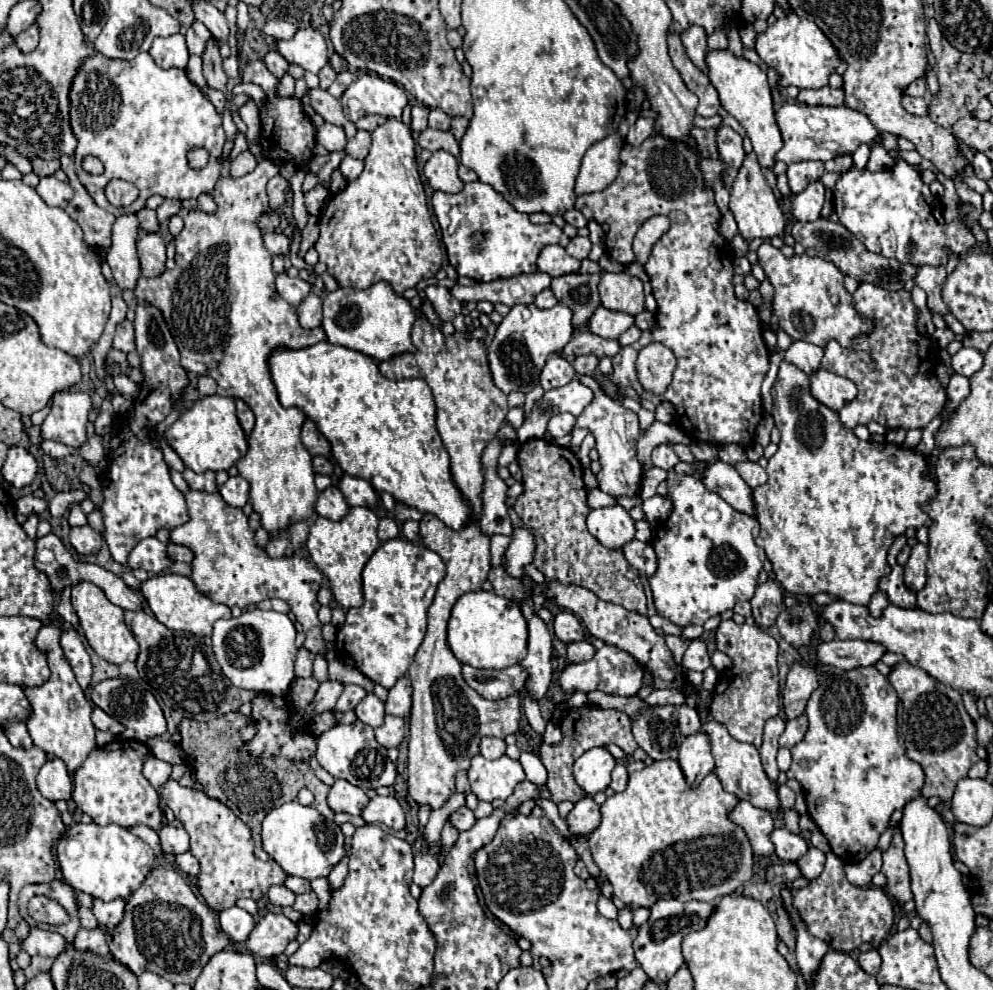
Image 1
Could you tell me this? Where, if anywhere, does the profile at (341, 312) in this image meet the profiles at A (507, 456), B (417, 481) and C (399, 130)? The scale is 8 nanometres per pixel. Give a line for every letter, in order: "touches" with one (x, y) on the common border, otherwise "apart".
A: apart
B: touches (353, 349)
C: touches (373, 284)

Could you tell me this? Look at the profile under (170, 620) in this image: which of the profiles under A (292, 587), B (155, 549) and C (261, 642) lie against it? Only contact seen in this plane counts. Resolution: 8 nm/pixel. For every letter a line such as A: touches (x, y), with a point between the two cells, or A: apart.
A: touches (207, 594)
B: touches (160, 573)
C: touches (219, 620)

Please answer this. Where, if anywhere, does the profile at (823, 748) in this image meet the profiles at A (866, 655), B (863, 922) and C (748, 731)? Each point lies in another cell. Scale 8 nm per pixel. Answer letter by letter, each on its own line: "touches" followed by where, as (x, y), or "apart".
A: touches (855, 668)
B: touches (838, 857)
C: apart

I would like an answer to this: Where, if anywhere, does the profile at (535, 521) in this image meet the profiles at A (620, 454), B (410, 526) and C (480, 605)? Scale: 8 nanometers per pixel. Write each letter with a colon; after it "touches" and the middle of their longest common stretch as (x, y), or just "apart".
A: touches (587, 502)
B: apart
C: apart

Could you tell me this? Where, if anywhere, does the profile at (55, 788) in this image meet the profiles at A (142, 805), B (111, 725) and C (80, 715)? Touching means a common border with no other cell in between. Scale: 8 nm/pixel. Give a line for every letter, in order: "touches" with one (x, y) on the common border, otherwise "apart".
A: touches (72, 788)
B: apart
C: touches (62, 762)

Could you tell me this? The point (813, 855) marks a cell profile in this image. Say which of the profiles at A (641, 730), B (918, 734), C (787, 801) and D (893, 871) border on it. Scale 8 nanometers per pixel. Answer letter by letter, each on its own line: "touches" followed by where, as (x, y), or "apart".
A: apart
B: apart
C: apart
D: apart

